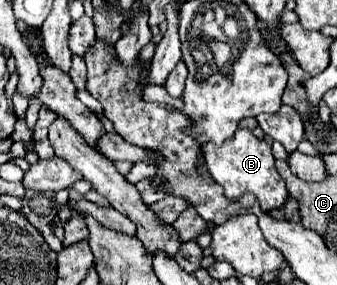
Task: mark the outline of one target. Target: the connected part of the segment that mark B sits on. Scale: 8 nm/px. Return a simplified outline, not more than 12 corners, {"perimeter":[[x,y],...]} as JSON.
{"perimeter":[[249,129],[201,145],[227,199],[249,191],[263,211],[285,203],[271,145]]}

